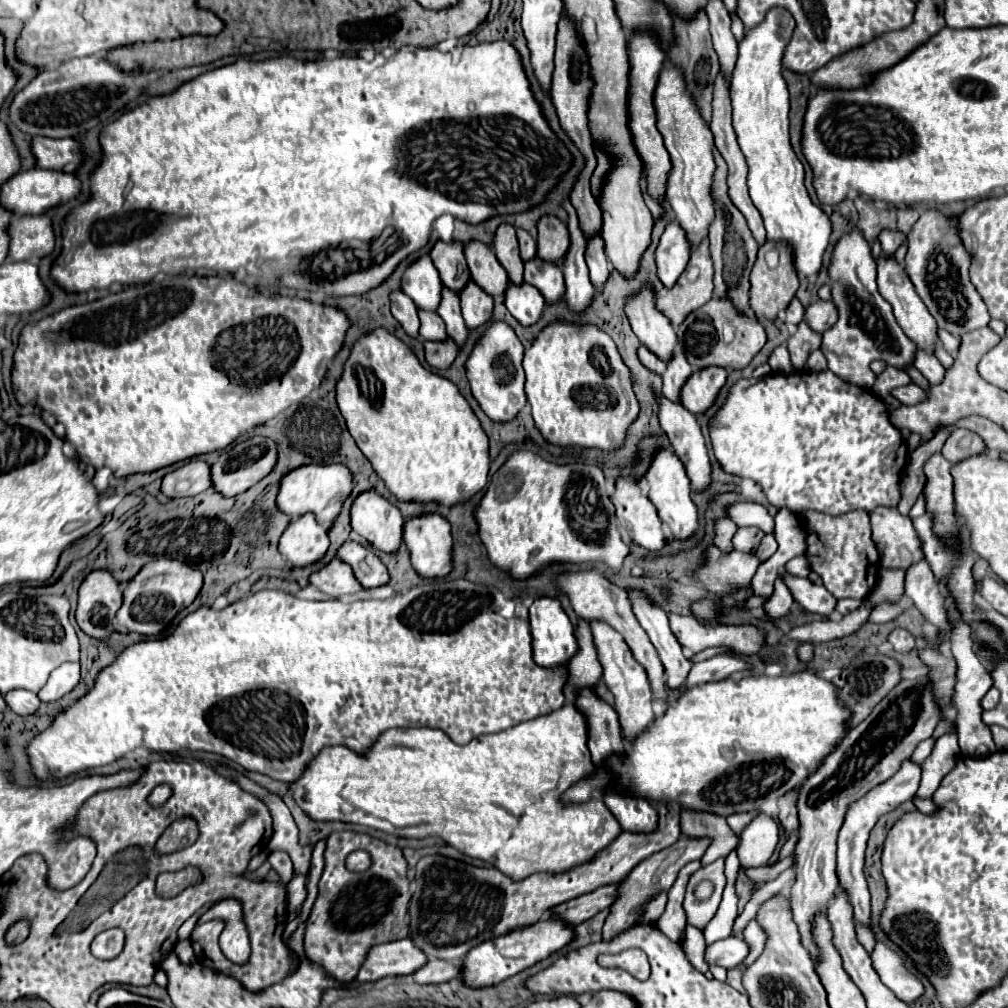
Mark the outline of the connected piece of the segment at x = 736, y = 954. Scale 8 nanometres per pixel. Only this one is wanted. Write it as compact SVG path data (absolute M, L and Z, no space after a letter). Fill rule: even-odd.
M729 936L725 940L719 940L707 946L705 962L709 966L721 966L729 970L729 968L735 968L739 962L743 962L747 954L749 954L747 944L737 936Z

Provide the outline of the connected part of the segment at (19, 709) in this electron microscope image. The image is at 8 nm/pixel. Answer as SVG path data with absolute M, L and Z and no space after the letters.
M11 690L5 694L5 702L15 714L21 714L21 716L33 714L41 704L37 694L29 692L29 690Z

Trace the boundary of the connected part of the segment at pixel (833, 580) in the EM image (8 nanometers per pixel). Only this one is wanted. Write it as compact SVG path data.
M865 510L847 512L843 516L829 516L821 512L797 512L795 514L803 532L805 532L805 558L809 560L809 568L817 572L823 578L823 586L827 588L837 600L843 598L862 599L873 590L877 582L877 570L879 570L879 552L875 548L875 542L871 540L871 522L869 514Z

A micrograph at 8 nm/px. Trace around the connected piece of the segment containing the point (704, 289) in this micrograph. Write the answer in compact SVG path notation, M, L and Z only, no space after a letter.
M705 238L693 252L685 272L673 288L657 296L657 308L663 310L671 324L677 326L695 308L701 308L713 296L713 260L709 254L709 240Z

